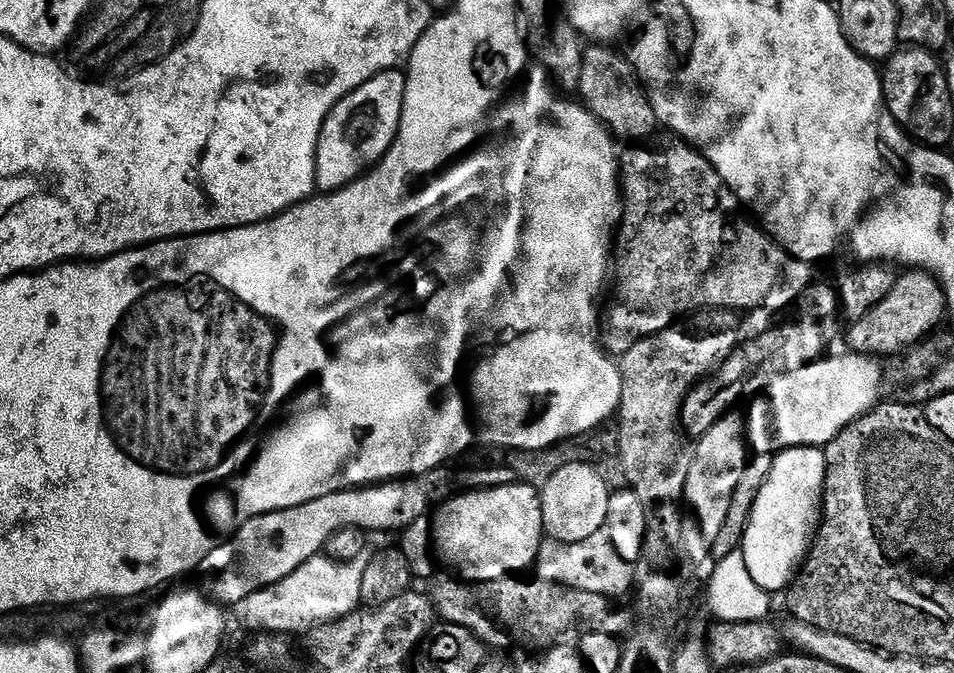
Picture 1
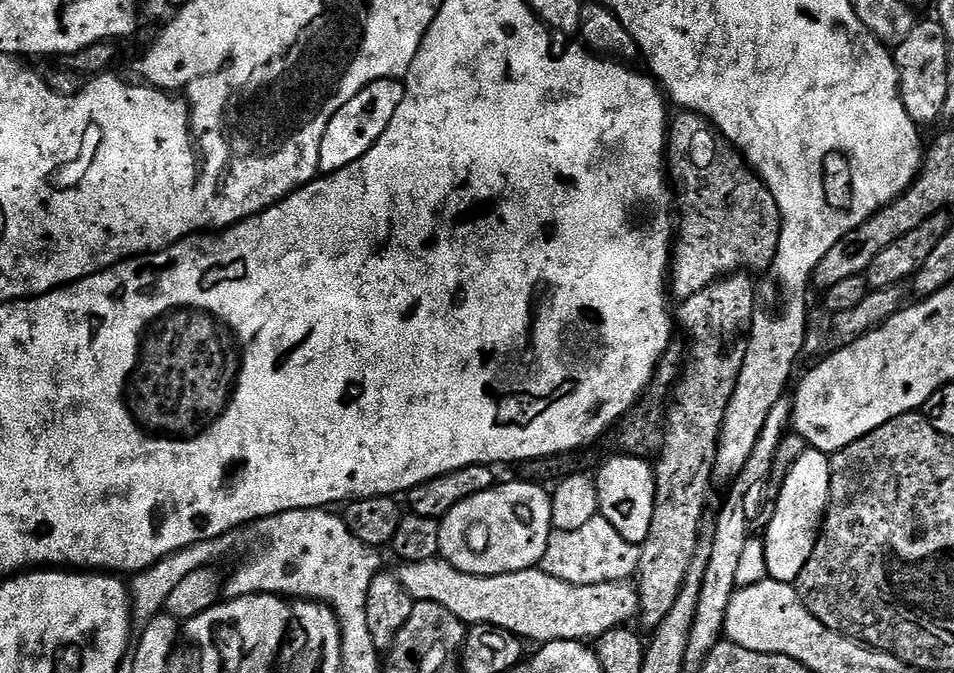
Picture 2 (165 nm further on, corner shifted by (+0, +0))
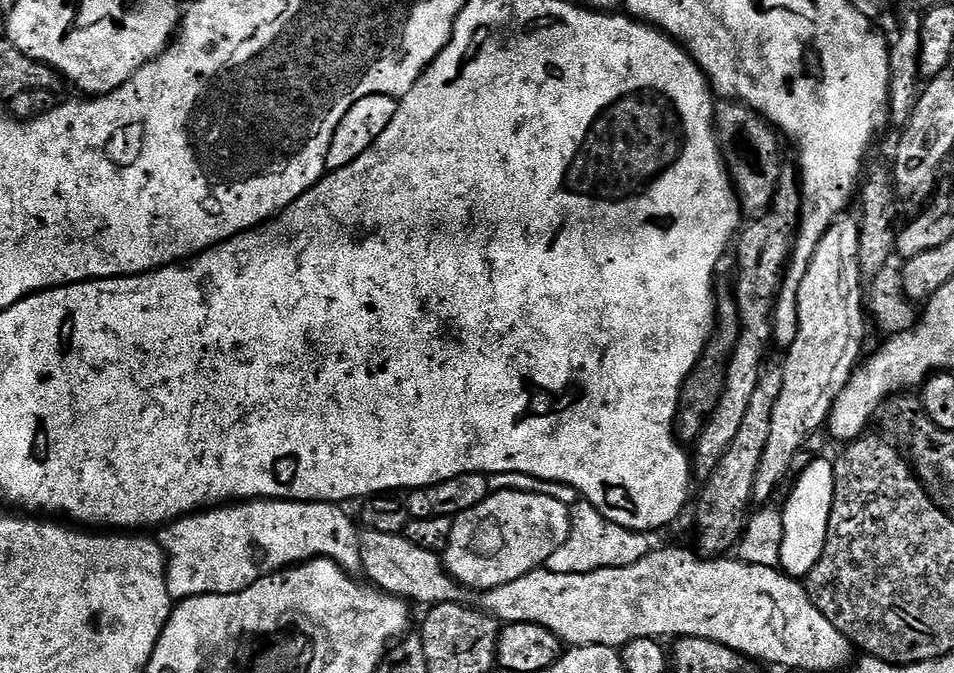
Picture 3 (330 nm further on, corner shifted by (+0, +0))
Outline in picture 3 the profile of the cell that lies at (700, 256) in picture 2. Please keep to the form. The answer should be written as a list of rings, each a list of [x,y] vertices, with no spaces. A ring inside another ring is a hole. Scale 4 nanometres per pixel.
[[[721,99],[715,105],[714,123],[720,154],[728,175],[732,177],[732,187],[738,193],[743,215],[748,218],[761,216],[770,206],[780,185],[780,133],[760,113],[734,100]]]

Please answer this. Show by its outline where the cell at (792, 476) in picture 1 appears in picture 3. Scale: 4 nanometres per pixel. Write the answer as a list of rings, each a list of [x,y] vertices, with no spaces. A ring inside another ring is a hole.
[[[813,458],[806,466],[806,470],[802,470],[795,477],[796,485],[793,486],[784,508],[782,507],[784,533],[780,568],[793,578],[807,577],[808,572],[814,570],[828,541],[830,510],[836,489],[836,469],[831,459],[820,459],[824,458]]]

